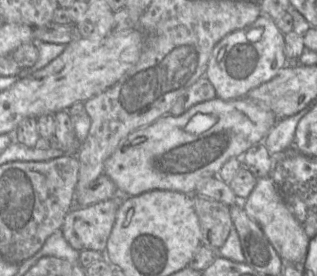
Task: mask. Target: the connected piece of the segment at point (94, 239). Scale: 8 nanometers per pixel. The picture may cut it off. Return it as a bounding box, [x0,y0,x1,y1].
[61,199,117,252]

